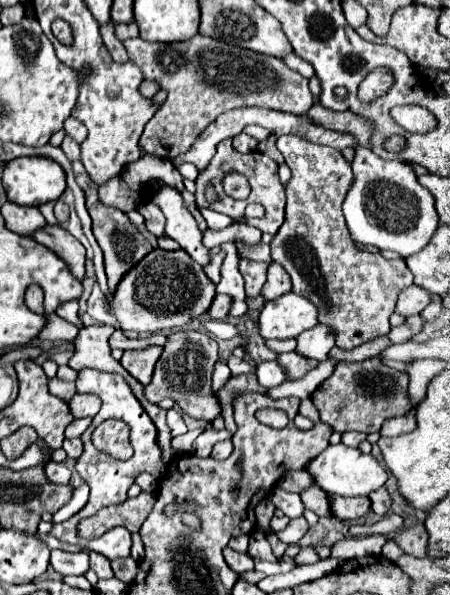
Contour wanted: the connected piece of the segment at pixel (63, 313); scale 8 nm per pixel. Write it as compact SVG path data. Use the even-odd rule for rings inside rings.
M68 301L68 303L60 305L60 309L56 309L56 315L58 315L58 317L62 317L64 321L68 321L68 323L76 325L78 329L80 329L80 327L84 327L84 325L82 325L82 321L80 321L80 317L78 317L78 301Z

